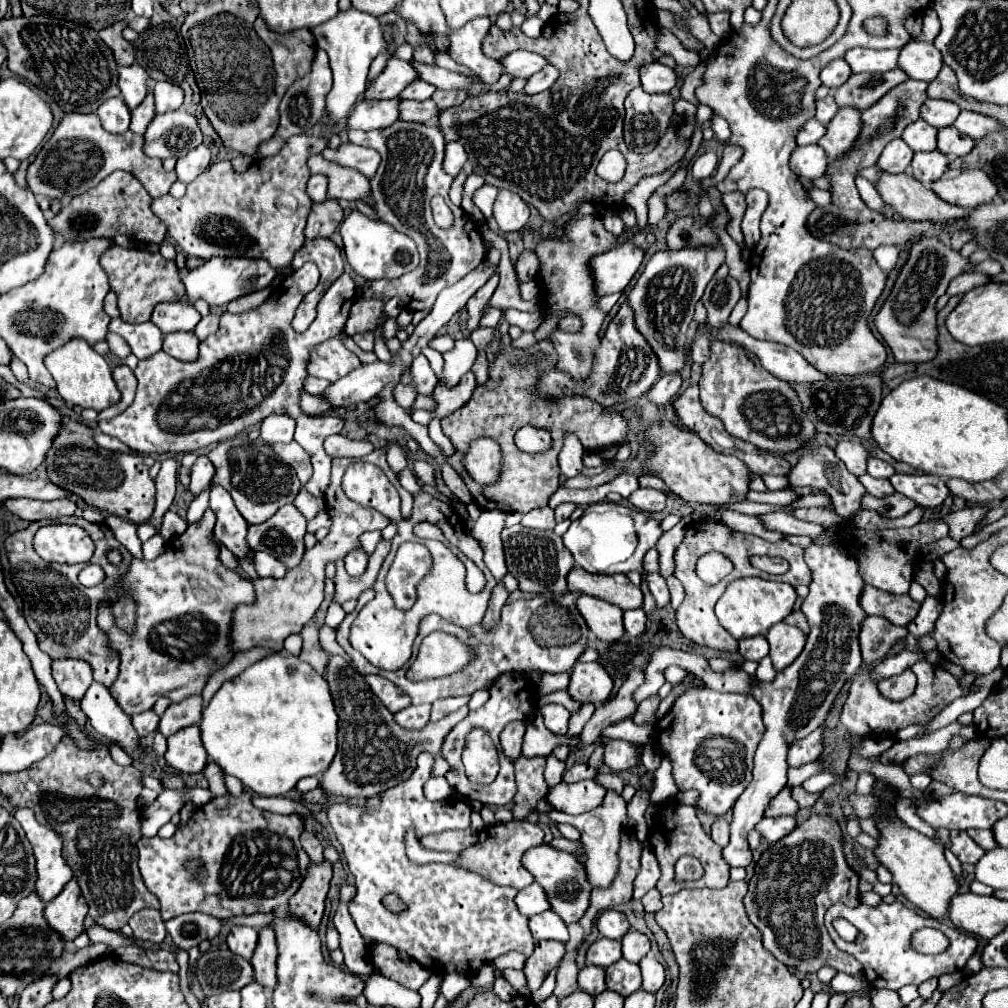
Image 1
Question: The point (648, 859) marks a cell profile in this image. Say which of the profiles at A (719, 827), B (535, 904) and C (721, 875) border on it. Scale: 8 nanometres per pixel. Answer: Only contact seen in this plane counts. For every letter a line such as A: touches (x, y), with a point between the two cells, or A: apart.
A: apart
B: apart
C: touches (657, 862)

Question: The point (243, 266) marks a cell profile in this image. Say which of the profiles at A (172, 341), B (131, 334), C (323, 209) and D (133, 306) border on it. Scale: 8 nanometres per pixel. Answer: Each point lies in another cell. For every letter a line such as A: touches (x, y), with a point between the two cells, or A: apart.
A: apart
B: apart
C: apart
D: touches (183, 284)

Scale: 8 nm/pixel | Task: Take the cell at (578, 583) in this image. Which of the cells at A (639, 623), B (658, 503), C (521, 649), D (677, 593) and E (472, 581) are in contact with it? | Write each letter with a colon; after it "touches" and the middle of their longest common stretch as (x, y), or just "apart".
A: touches (632, 608)
B: apart
C: touches (574, 592)
D: apart
E: apart

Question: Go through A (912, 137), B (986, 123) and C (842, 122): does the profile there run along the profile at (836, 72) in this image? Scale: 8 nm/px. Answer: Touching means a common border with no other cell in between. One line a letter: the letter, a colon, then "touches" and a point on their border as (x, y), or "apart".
A: apart
B: apart
C: apart

